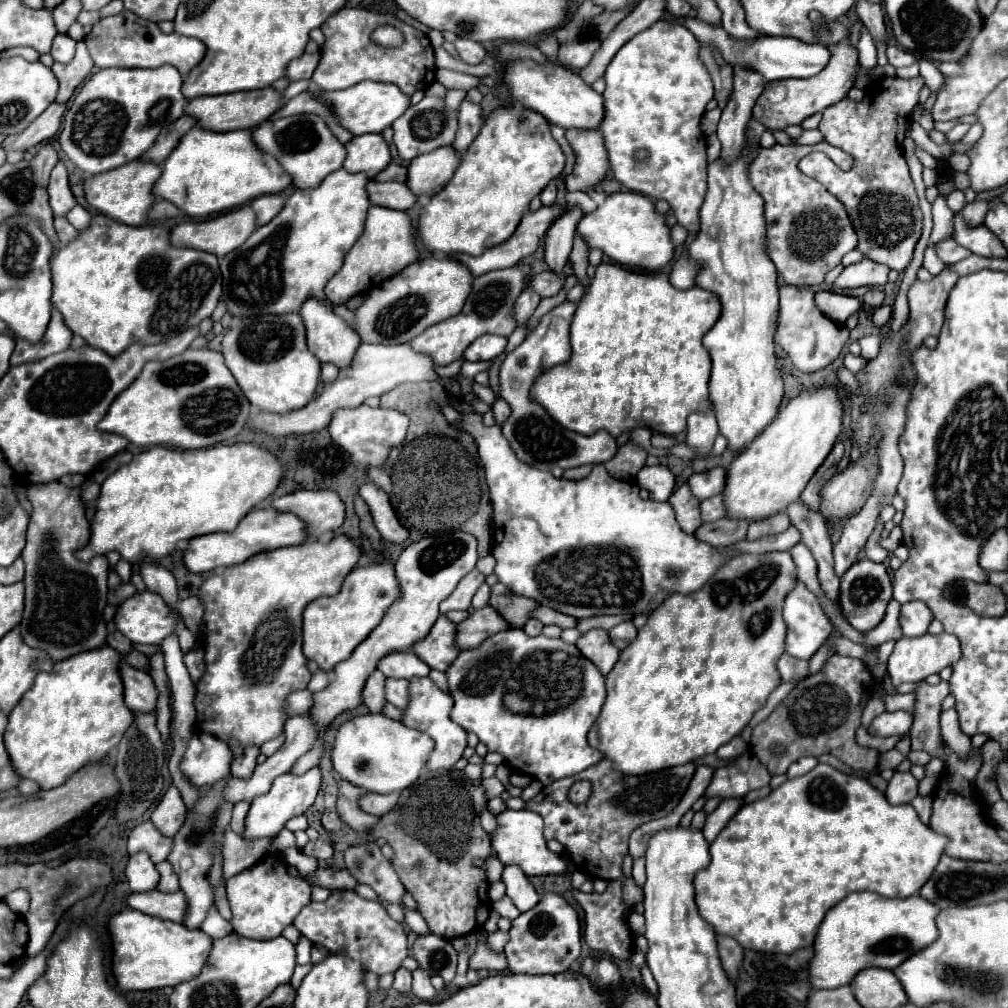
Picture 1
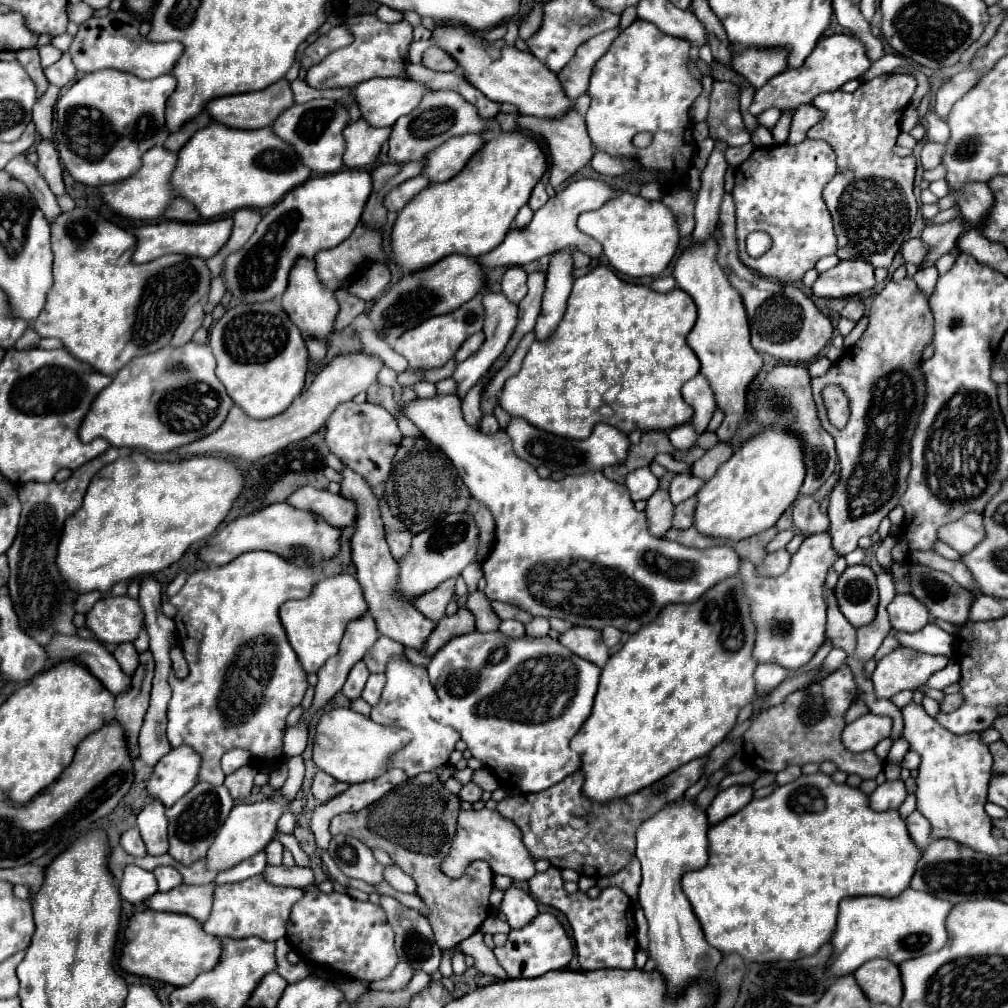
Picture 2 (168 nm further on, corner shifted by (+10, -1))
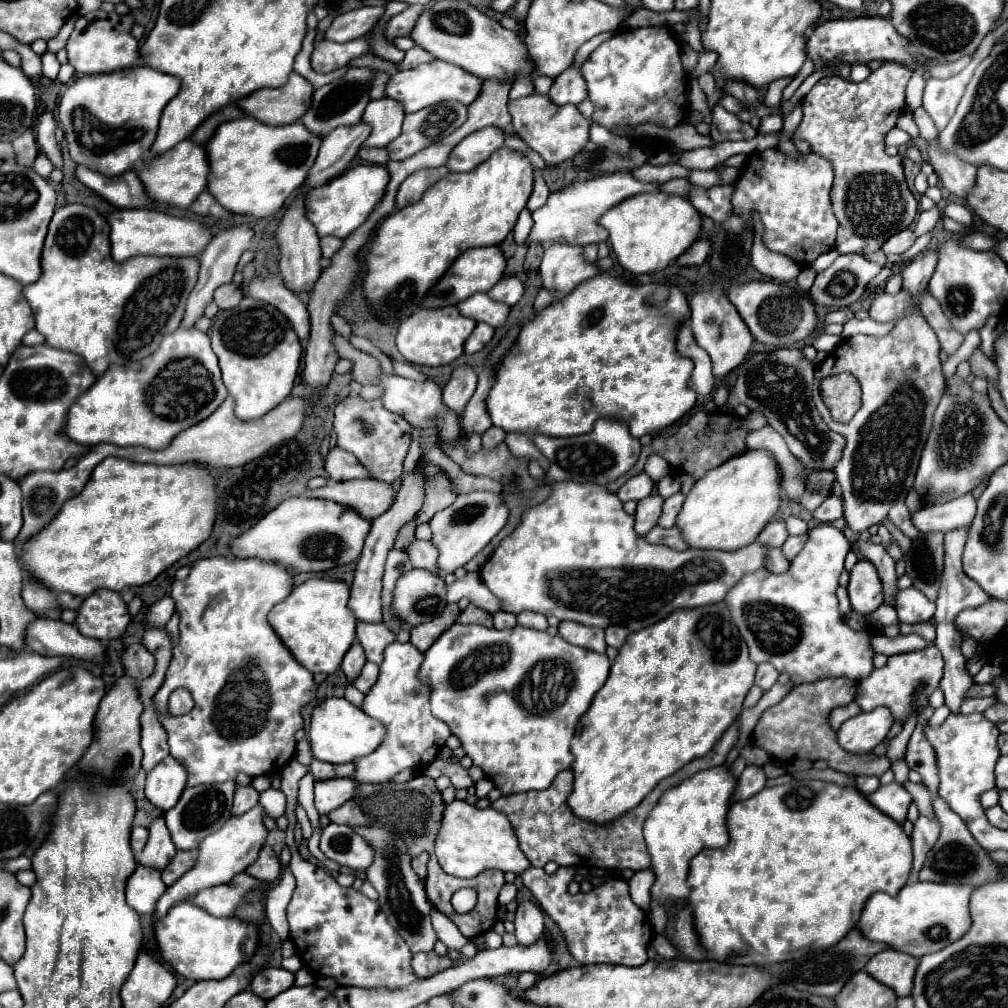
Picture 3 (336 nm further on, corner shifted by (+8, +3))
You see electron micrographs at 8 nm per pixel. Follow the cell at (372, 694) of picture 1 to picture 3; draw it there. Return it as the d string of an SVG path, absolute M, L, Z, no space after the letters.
M354 643L348 653L344 655L344 661L342 661L342 671L346 673L346 677L352 681L354 677L358 677L358 673L362 671L362 665L366 663L366 657L364 657L364 649L360 643Z

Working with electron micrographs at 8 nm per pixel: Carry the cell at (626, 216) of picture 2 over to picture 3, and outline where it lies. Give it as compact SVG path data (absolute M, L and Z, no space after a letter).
M654 191L634 195L612 207L600 217L600 225L610 231L610 245L624 269L632 273L654 273L666 269L670 261L682 255L698 239L702 231L702 217L688 199Z

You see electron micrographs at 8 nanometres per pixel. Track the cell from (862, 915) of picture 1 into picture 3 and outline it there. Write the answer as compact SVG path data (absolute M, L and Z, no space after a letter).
M916 881L904 885L894 897L888 893L874 893L866 901L858 929L862 929L862 933L872 941L884 941L912 957L924 957L958 941L970 929L972 919L968 901L972 891L974 889L966 889L966 885Z

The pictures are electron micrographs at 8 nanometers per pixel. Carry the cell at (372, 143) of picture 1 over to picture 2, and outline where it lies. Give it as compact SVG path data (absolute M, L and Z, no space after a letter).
M358 119L356 123L344 129L344 167L348 169L366 169L370 167L380 153L382 143L388 139L390 127L370 127L366 121Z

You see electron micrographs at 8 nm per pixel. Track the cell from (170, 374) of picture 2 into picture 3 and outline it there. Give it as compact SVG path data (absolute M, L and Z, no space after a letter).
M180 327L166 335L160 349L150 357L130 365L110 365L68 409L64 431L84 447L112 443L164 449L182 429L210 417L226 395L210 337L196 327Z

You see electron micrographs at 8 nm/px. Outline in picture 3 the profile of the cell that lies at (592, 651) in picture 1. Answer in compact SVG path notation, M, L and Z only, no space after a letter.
M560 621L558 633L562 639L566 639L572 645L578 645L578 647L584 647L584 649L590 649L596 653L606 651L606 641L604 641L602 629L578 625L576 621Z

